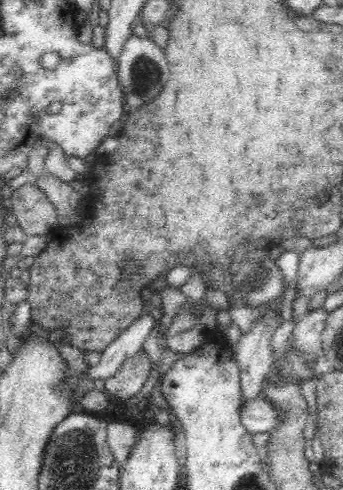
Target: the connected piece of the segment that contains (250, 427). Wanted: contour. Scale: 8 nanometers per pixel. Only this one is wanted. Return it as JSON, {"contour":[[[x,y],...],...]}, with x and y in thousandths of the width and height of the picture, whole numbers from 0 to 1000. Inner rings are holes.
{"contour":[[[755,804],[720,816],[700,835],[706,867],[732,886],[790,886],[825,867],[828,839],[793,824],[793,818]]]}

